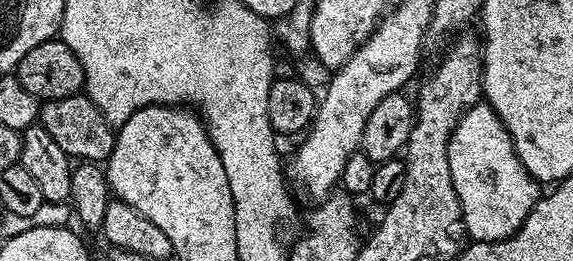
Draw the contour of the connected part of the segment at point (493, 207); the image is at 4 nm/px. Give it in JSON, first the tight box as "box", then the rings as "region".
{"box":[449,103,541,242],"region":[[[486,103],[468,109],[467,114],[459,120],[455,132],[451,134],[449,171],[453,175],[453,187],[457,191],[457,199],[463,212],[463,228],[467,230],[468,238],[472,242],[504,241],[513,236],[523,226],[541,196],[540,182],[527,174],[513,147],[509,131],[503,126],[493,107]]]}

